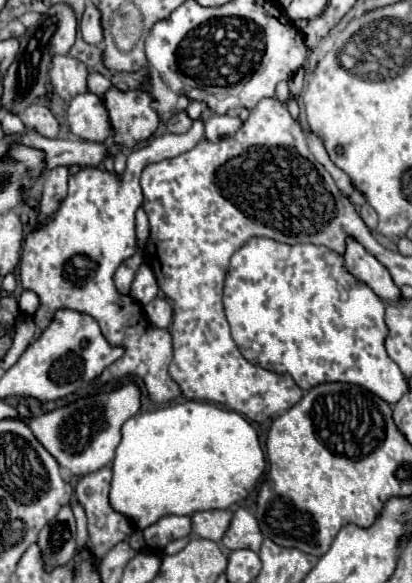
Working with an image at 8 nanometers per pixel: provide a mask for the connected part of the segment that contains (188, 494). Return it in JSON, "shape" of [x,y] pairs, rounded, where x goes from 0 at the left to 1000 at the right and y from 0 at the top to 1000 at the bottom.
{"shape":[[[449,688],[299,726],[265,856],[279,877],[352,907],[396,883],[551,873],[619,839],[638,808],[643,780],[624,739],[590,712],[498,688]]]}

